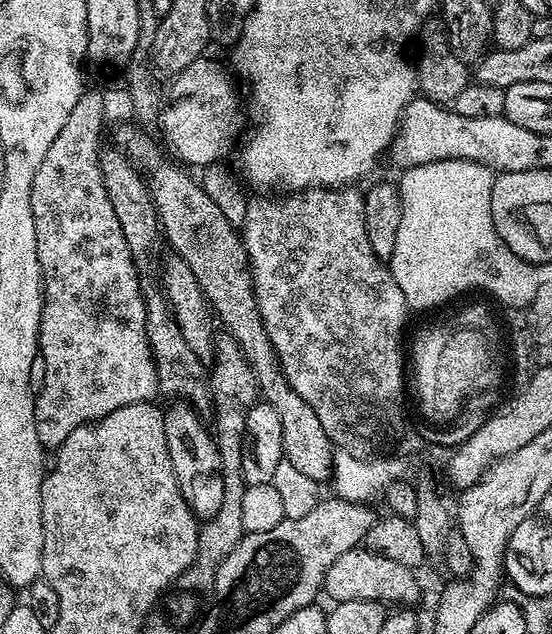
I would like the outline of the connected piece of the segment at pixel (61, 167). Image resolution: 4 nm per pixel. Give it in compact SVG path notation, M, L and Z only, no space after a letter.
M82 92L75 102L71 115L67 115L67 123L63 123L63 131L55 138L55 143L47 147L47 155L43 155L43 163L39 163L39 171L35 171L35 179L31 183L31 215L35 215L35 239L37 240L37 254L41 264L41 280L43 282L43 300L41 302L41 322L39 323L39 385L35 393L35 431L39 431L41 444L46 447L56 447L75 431L75 427L92 425L94 421L111 415L111 411L119 411L119 407L127 407L144 401L152 402L153 396L158 396L157 372L151 355L151 347L147 339L145 326L145 295L143 281L131 251L127 247L127 239L123 235L123 227L119 227L119 218L115 216L115 207L111 207L111 199L107 199L107 187L103 187L101 162L99 154L102 152L101 124L105 121L105 97L101 93Z

